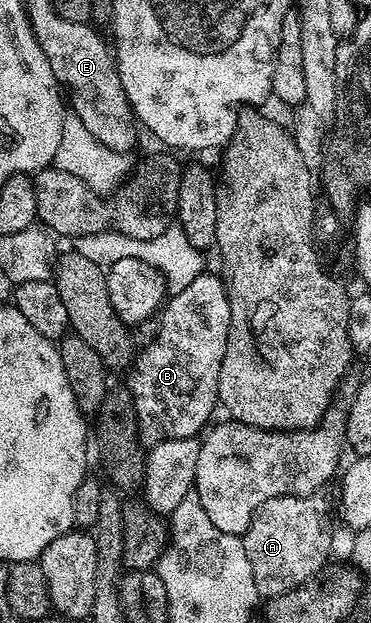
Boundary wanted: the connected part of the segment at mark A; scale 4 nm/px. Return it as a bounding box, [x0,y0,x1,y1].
[241,494,330,597]

